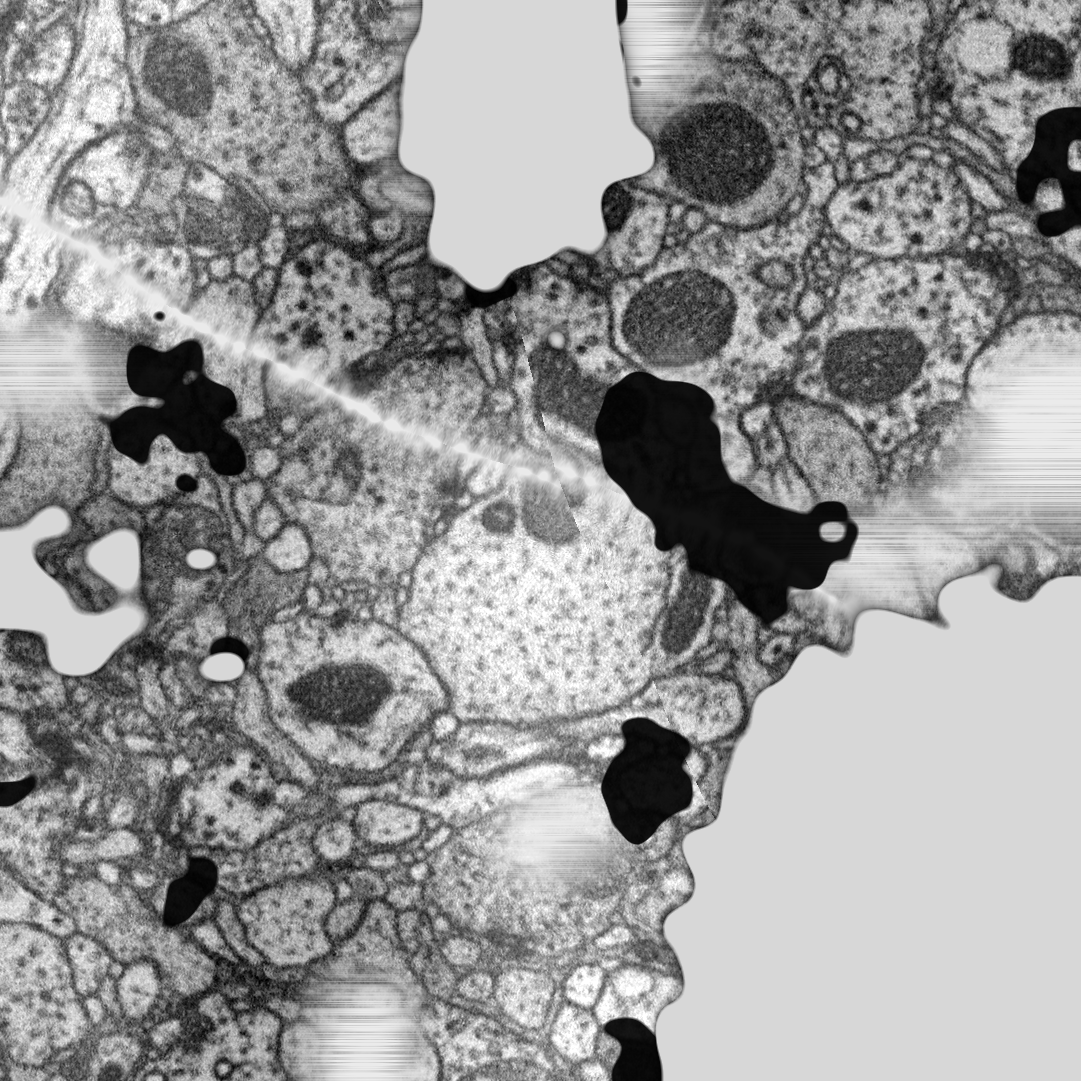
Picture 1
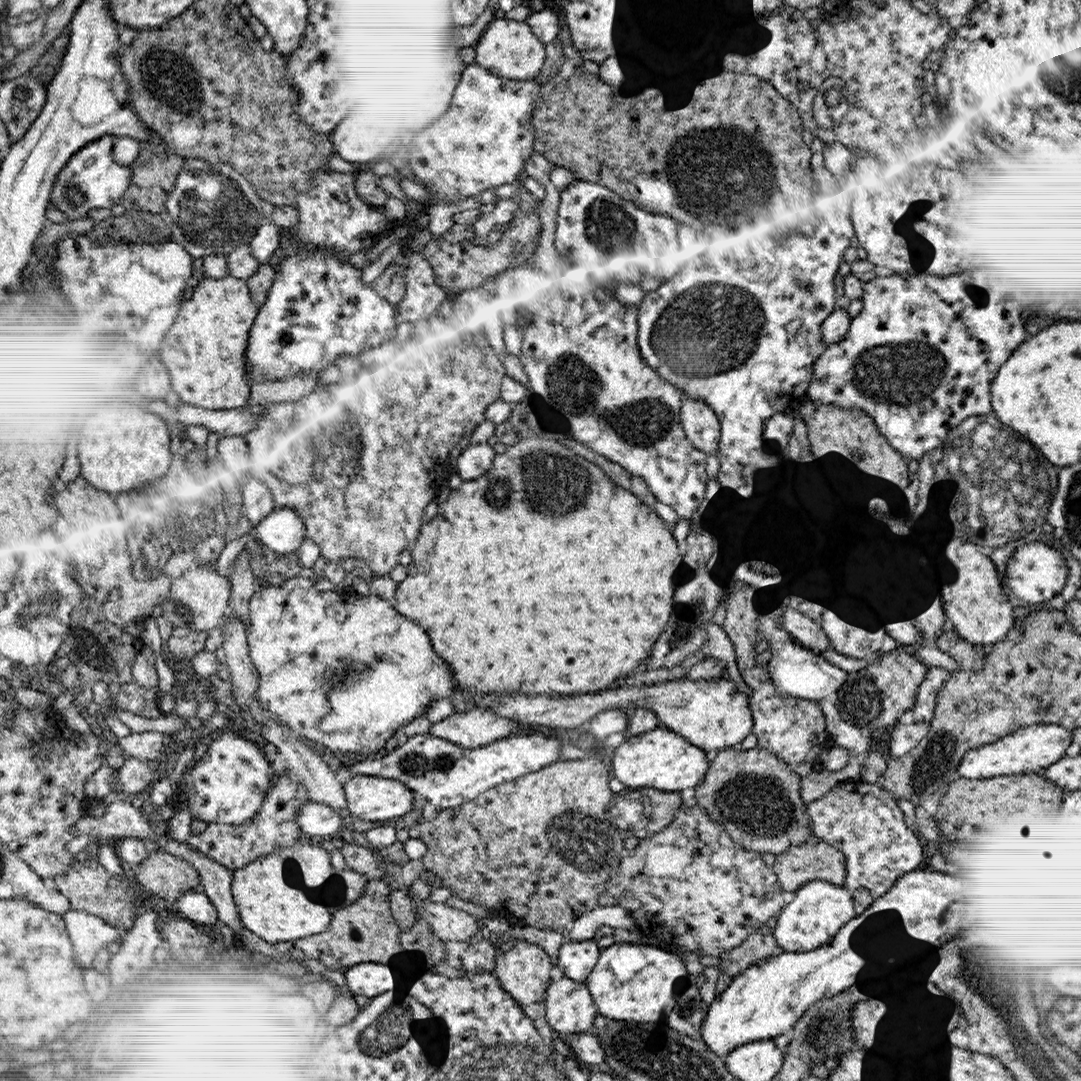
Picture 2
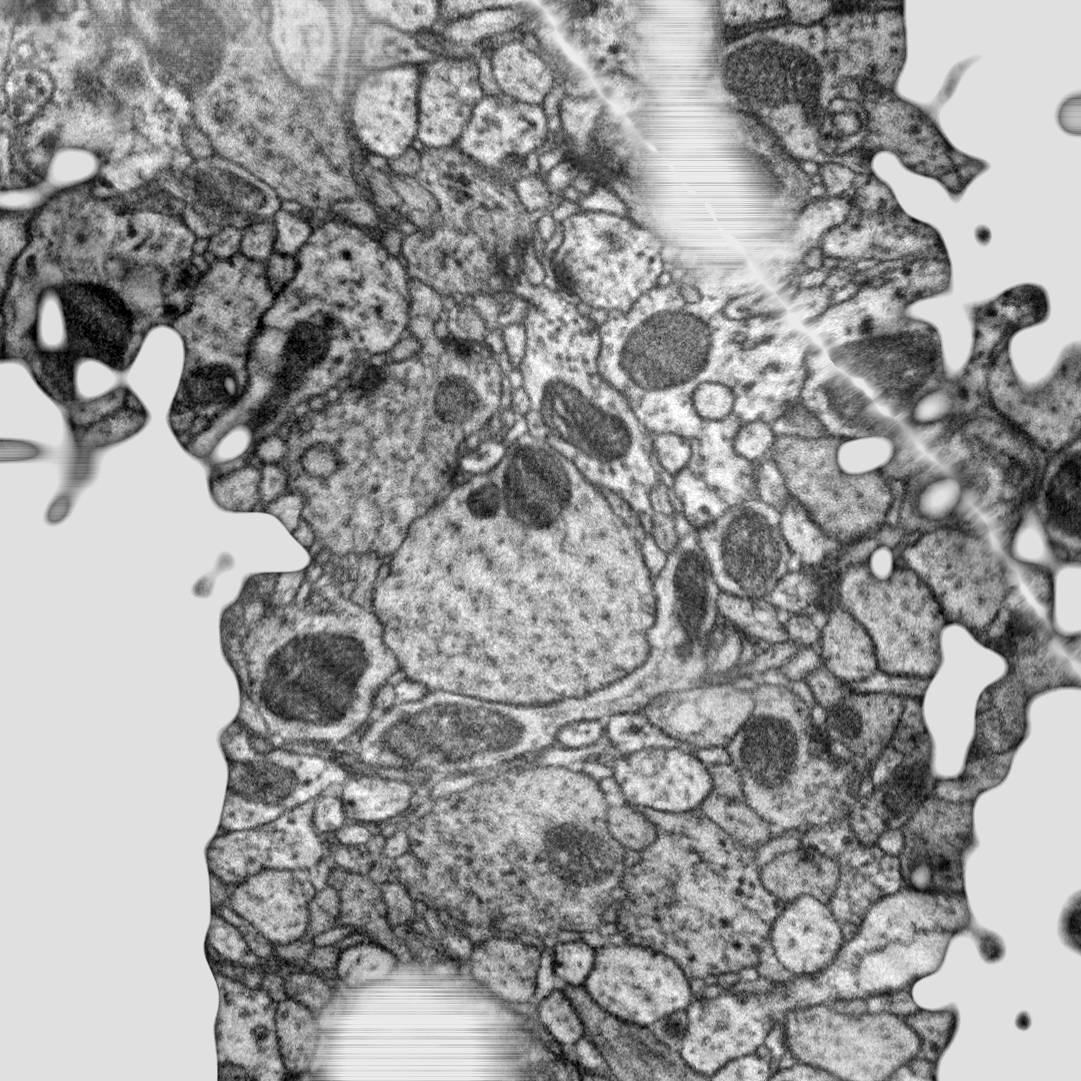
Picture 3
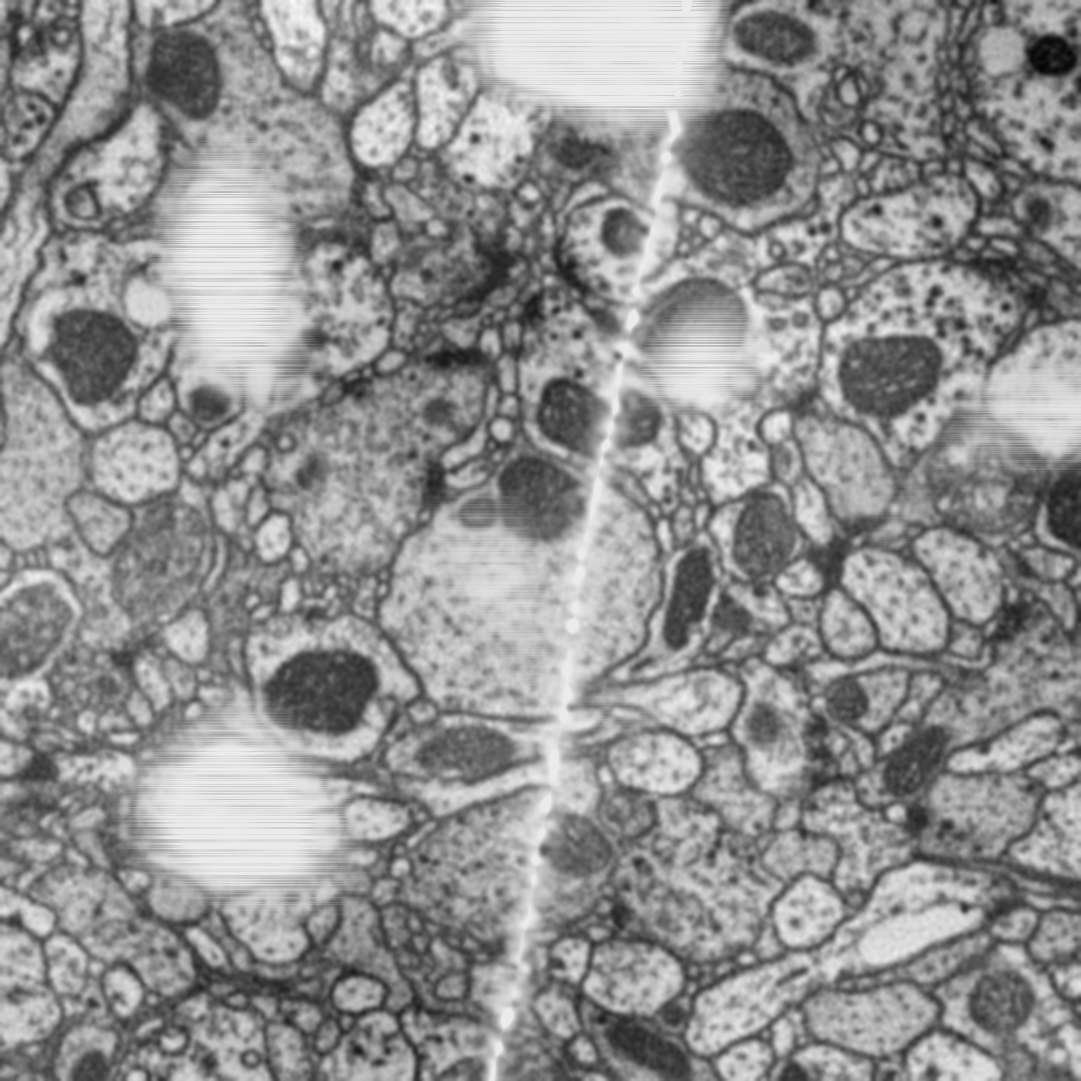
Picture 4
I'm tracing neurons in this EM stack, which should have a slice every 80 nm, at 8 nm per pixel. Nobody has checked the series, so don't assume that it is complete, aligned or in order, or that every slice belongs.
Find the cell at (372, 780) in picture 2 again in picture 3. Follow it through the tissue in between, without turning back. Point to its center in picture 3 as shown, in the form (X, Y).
(370, 798)

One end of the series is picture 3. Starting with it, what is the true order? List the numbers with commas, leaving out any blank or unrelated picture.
3, 4, 1, 2

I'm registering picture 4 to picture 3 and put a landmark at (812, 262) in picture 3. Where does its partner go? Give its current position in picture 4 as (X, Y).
(828, 249)

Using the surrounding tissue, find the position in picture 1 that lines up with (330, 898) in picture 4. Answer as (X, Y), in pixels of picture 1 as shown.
(347, 904)

